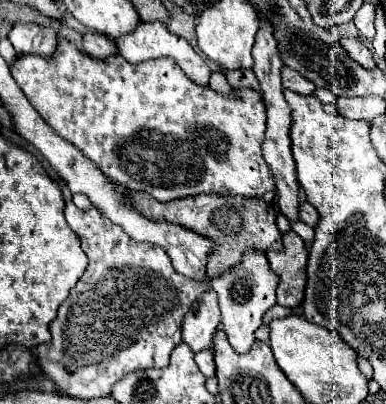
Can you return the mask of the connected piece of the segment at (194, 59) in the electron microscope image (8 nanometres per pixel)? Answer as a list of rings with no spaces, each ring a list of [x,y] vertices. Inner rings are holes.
[[[141,21],[133,33],[117,39],[117,47],[121,51],[121,57],[125,57],[129,63],[141,63],[141,61],[159,59],[159,57],[171,57],[171,59],[175,59],[175,63],[183,69],[183,73],[191,81],[195,81],[199,85],[207,85],[209,83],[211,71],[209,71],[205,59],[199,53],[195,53],[195,49],[189,45],[189,41],[185,41],[183,37],[177,37],[177,35],[169,33],[167,27],[161,21],[151,21],[151,23]]]

